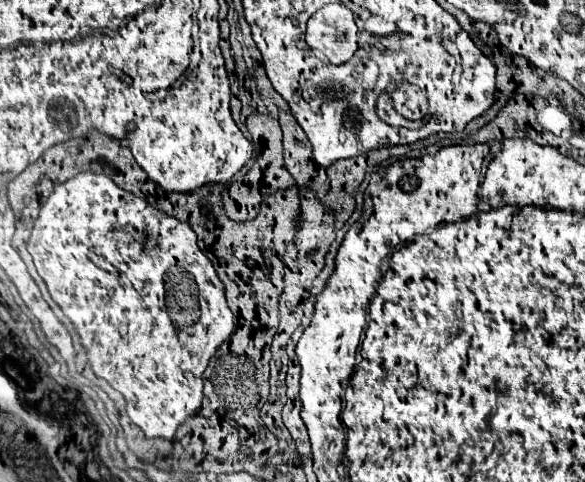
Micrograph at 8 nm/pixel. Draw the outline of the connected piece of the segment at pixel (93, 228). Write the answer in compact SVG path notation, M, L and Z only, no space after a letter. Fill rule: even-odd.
M79 173L79 175L75 175L75 177L71 177L71 179L67 179L67 181L65 181L65 183L61 183L61 185L57 185L57 187L55 187L55 191L53 191L53 193L51 193L51 197L49 197L49 199L47 199L47 203L45 203L45 205L43 205L43 207L41 207L41 213L39 213L39 217L37 217L37 221L35 221L35 227L33 227L33 231L31 231L31 239L29 239L29 253L31 253L31 257L33 257L33 261L35 261L35 267L37 267L37 273L39 273L39 275L41 275L41 277L43 277L43 279L45 279L45 283L47 283L47 289L49 289L49 293L51 293L51 297L53 297L53 301L55 301L55 303L57 303L57 305L59 305L59 307L61 307L61 309L63 309L63 313L65 313L65 315L67 315L67 317L69 317L69 319L71 319L71 323L73 323L73 325L75 325L75 329L77 329L77 333L79 333L79 337L81 337L81 345L83 345L83 347L85 347L85 351L87 351L87 363L89 363L89 365L91 365L91 369L93 369L93 373L95 373L95 375L97 375L97 377L101 377L101 379L105 379L105 381L107 381L107 383L109 383L109 385L111 385L111 387L113 387L113 389L117 389L117 391L119 391L119 393L121 393L121 395L123 395L123 397L125 397L125 401L127 401L127 407L125 407L125 409L127 409L127 415L129 415L129 419L131 419L131 421L133 421L133 423L135 423L135 425L137 425L137 427L139 427L139 429L141 429L141 431L143 431L143 433L145 433L145 435L147 435L147 437L161 437L161 439L171 439L171 437L173 437L173 435L175 435L175 431L177 431L177 427L179 427L179 425L181 425L181 423L183 423L183 421L185 421L185 419L187 419L187 417L189 417L189 415L191 415L191 413L195 413L195 411L197 411L197 409L199 409L199 405L201 405L201 401L203 401L203 379L201 379L201 375L203 375L203 371L205 371L205 369L207 369L207 363L209 363L209 359L211 359L211 357L213 357L213 355L215 355L215 351L217 351L217 349L219 349L219 345L221 345L221 343L223 343L223 341L227 341L227 339L229 339L229 335L231 335L231 333L233 333L233 329L235 329L235 317L233 317L233 313L231 313L231 309L229 309L229 305L227 305L227 299L225 299L225 287L223 287L223 283L221 283L221 279L219 279L219 277L217 277L217 271L215 271L215 267L213 267L213 263L211 263L211 261L209 261L209 259L207 259L207 255L205 255L205 253L203 253L203 251L201 251L201 249L199 249L199 245L197 245L197 235L195 235L195 231L193 231L193 229L191 229L191 225L189 225L189 223L183 223L183 221L179 221L179 219L175 219L175 217L169 217L169 215L167 215L167 213L163 213L163 211L161 211L161 209L157 209L157 207L153 207L153 205L149 205L149 203L147 203L147 201L143 201L143 199L141 199L141 197L135 197L135 195L133 195L133 193L127 193L127 191L125 191L125 189L121 189L121 187L117 187L117 185L115 185L115 183L113 183L113 181L111 181L111 179L109 179L109 177L107 177L107 175L97 175L97 173ZM129 225L131 225L131 227L135 227L135 229L137 229L137 231L139 231L139 235L141 235L141 237L143 237L143 243L137 243L137 245L125 245L125 243L123 243L123 241L129 241L129 239L127 239L127 237L129 237L129 235L127 235L127 233L125 233L125 235L123 235L123 233L121 233L121 231L119 231L119 227L129 227ZM113 241L115 241L115 243L123 243L123 251L125 251L125 253L123 253L123 255L119 255L119 253L115 253L115 255L113 255L113 253L107 253L107 251L109 251L109 247L111 247L111 243L113 243Z

